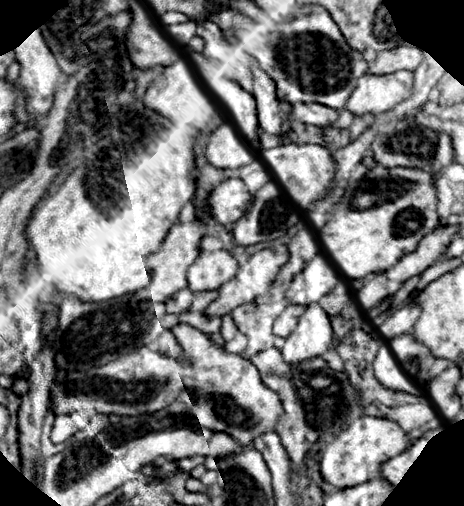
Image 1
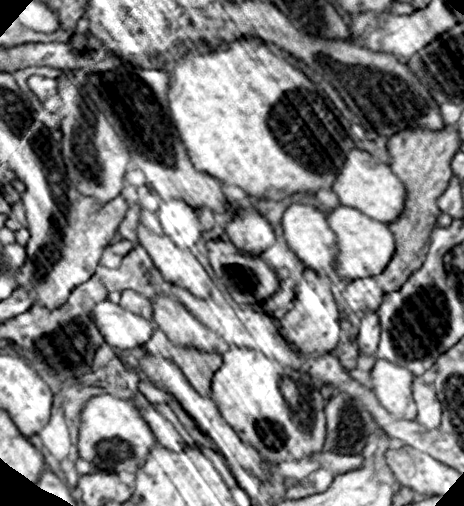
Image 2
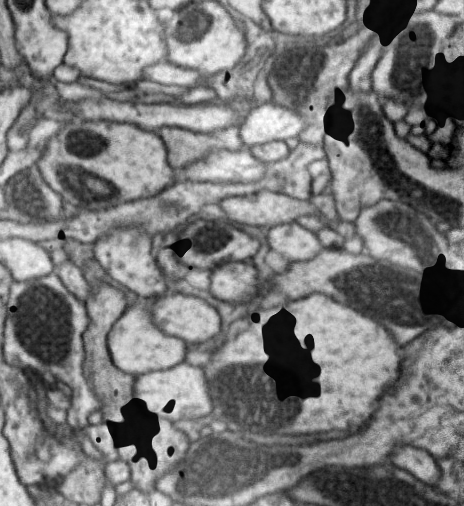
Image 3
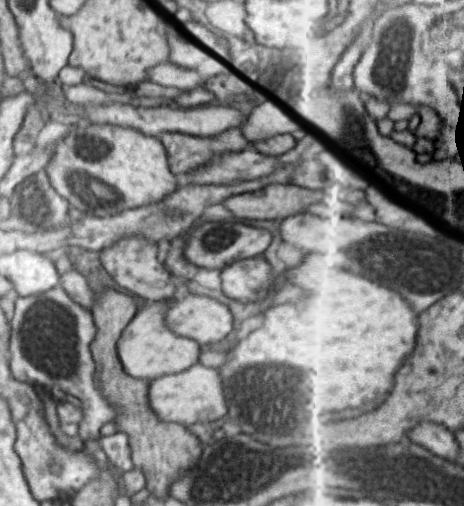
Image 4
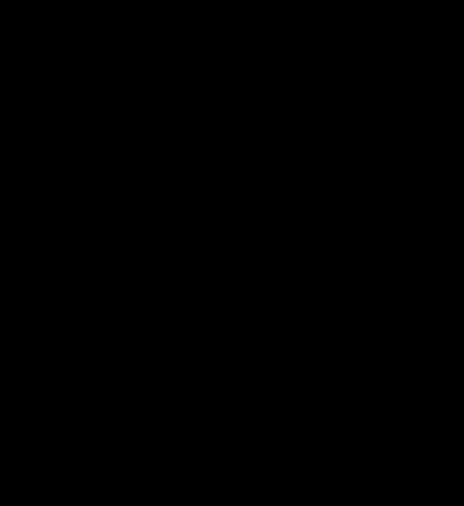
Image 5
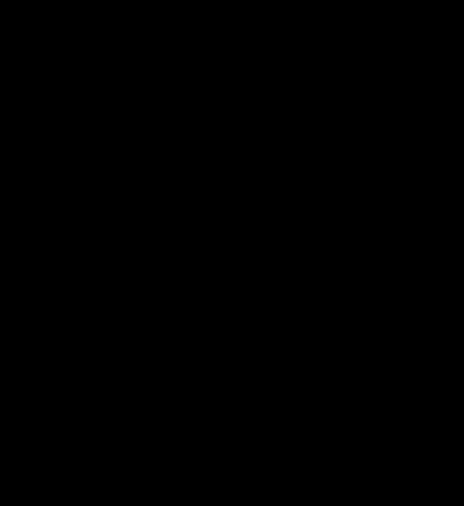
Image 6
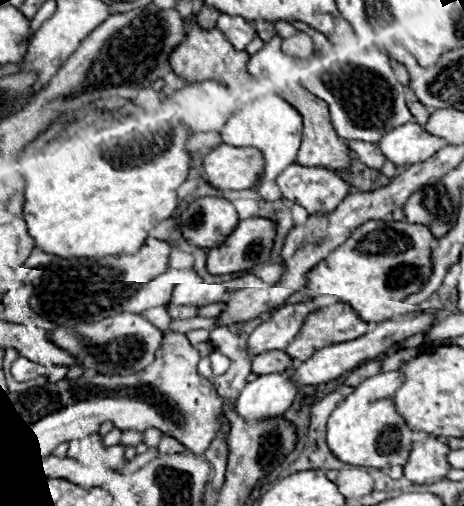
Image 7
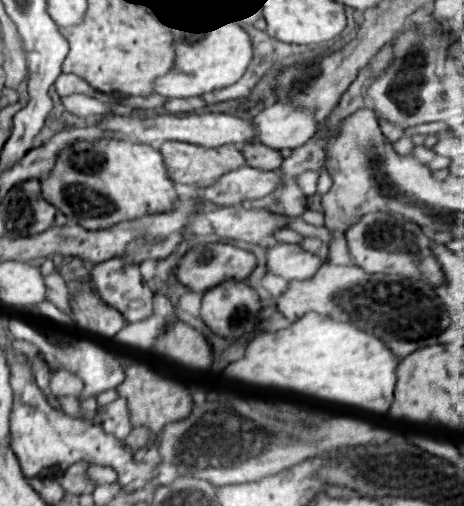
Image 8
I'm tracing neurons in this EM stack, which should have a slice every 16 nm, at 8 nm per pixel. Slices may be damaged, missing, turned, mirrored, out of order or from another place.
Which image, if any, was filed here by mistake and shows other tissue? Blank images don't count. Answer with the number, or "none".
none

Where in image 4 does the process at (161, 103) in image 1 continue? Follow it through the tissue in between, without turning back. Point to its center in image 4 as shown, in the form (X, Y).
(197, 395)

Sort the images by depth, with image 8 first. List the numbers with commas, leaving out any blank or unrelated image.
8, 7, 4, 3, 2, 1

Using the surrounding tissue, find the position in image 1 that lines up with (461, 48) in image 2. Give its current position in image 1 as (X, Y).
(60, 17)

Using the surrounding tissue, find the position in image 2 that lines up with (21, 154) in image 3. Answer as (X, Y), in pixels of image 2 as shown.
(326, 466)

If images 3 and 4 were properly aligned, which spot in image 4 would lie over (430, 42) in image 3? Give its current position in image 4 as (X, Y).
(410, 35)

